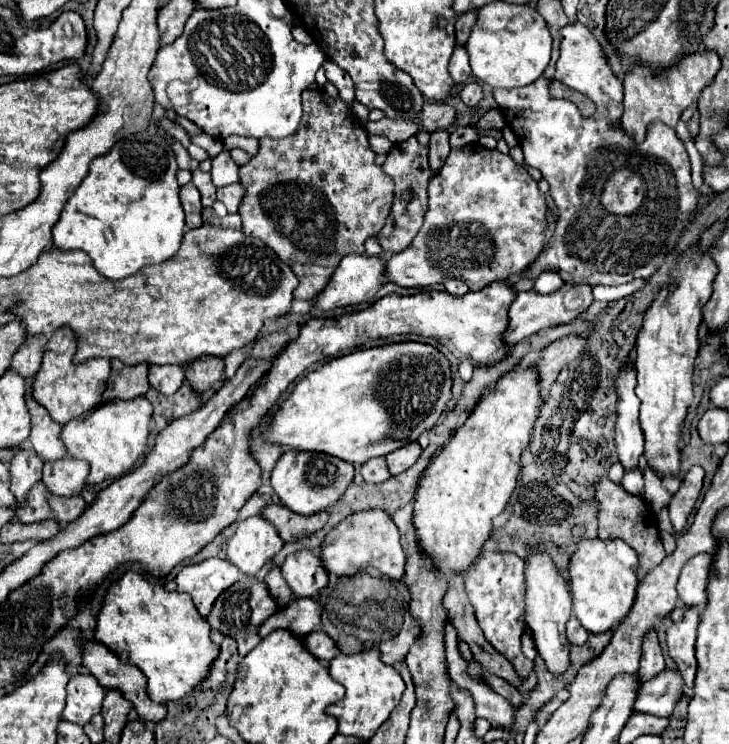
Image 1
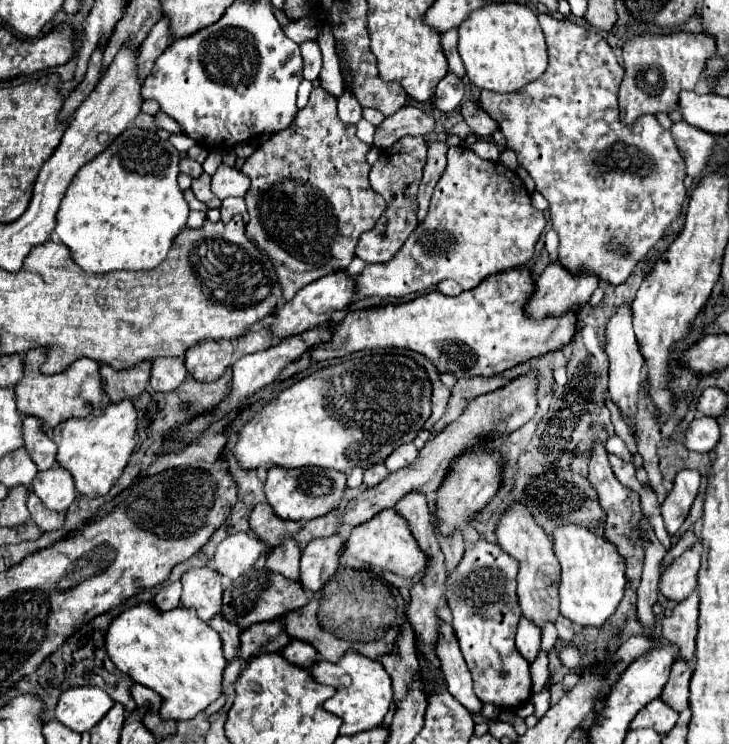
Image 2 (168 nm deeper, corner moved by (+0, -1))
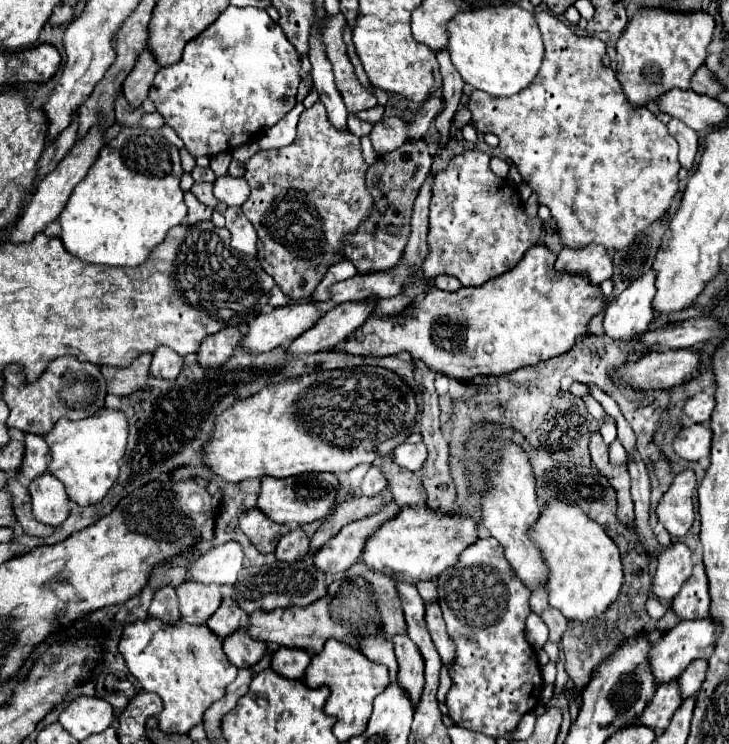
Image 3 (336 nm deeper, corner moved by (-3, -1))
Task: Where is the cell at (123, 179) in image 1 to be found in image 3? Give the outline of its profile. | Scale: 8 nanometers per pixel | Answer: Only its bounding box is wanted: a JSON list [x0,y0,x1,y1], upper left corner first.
[61,127,187,267]

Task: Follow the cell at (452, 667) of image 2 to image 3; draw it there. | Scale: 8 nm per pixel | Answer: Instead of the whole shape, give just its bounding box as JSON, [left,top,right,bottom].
[425,603,455,667]

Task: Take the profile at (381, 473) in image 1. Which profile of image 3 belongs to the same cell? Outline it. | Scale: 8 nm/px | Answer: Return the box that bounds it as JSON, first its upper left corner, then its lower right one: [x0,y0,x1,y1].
[361,465,387,497]

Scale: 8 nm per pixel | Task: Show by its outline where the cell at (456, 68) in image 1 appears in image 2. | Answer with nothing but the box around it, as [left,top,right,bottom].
[434,71,464,111]

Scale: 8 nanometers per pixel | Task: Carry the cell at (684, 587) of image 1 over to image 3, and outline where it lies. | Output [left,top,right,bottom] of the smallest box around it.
[651,543,693,601]

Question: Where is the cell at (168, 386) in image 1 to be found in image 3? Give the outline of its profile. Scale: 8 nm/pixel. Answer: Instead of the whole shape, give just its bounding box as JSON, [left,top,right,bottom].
[151,347,183,381]

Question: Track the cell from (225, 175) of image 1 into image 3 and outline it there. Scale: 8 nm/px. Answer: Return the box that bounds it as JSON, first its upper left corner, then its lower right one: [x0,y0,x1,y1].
[215,175,249,205]

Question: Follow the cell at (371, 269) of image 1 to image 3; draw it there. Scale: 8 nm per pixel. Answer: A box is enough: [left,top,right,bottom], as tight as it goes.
[243,301,319,353]

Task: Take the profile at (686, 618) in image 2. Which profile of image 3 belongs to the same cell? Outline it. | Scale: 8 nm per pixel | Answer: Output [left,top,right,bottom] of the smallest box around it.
[673,561,709,619]

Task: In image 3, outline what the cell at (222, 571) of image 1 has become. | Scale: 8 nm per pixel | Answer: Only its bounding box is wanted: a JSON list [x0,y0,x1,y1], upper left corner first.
[177,581,221,625]

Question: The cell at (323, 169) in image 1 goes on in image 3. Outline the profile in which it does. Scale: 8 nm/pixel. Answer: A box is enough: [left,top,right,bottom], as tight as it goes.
[241,101,373,299]

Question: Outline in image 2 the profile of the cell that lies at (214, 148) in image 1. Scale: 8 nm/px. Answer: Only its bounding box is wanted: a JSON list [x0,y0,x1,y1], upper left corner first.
[170,133,196,151]

